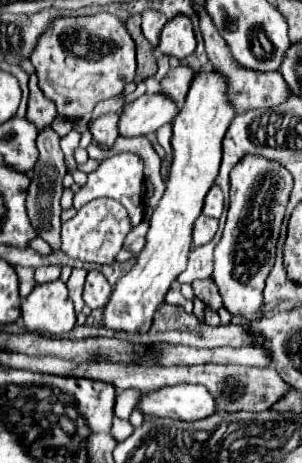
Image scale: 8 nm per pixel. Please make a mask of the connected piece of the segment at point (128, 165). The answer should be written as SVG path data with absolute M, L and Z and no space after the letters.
M135 152L115 154L115 156L107 158L107 160L103 160L99 164L99 168L89 174L87 184L73 196L73 206L75 206L75 210L79 210L85 202L89 202L93 198L111 196L111 198L119 200L127 208L129 218L131 218L131 226L137 226L143 220L143 214L145 214L145 202L141 200L143 188L145 188L145 176L143 176L143 160L141 160L141 156L135 154Z

